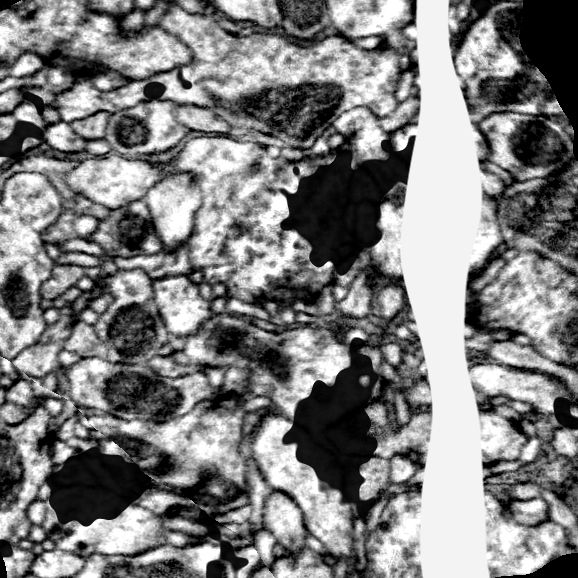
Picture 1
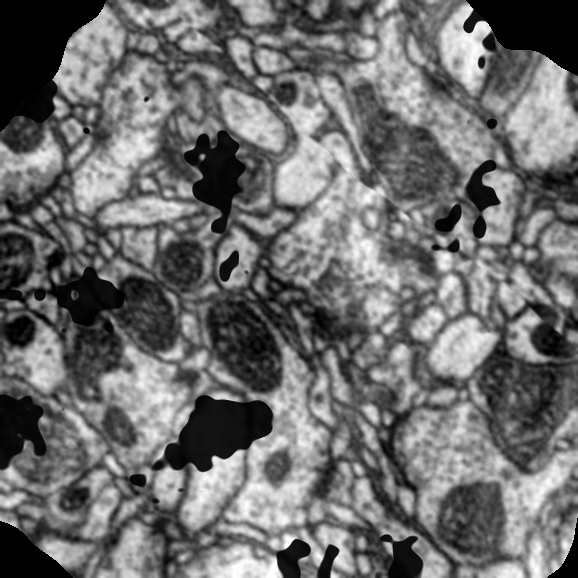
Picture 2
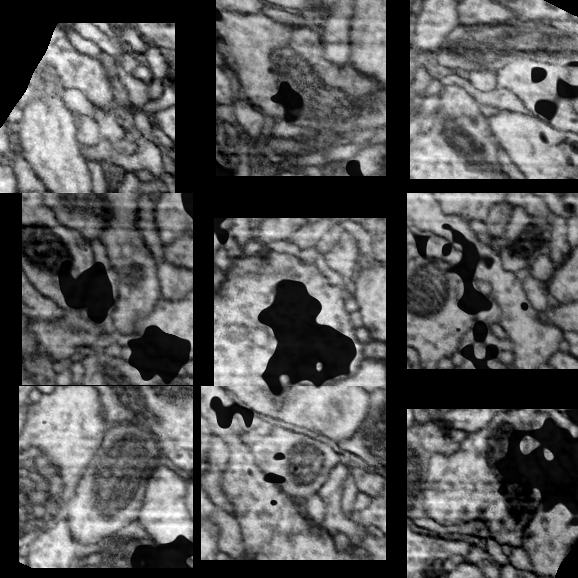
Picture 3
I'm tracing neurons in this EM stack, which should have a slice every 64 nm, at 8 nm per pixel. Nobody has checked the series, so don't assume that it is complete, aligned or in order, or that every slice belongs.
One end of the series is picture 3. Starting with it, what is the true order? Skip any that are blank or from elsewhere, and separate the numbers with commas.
3, 1, 2

